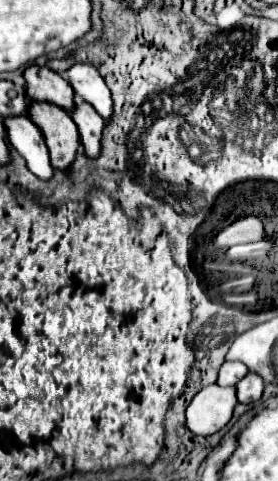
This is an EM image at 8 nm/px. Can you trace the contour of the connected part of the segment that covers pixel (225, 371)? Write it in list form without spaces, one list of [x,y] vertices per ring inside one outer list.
[[[225,362],[219,370],[219,378],[217,384],[221,386],[235,386],[245,374],[247,374],[247,366],[243,362]]]

